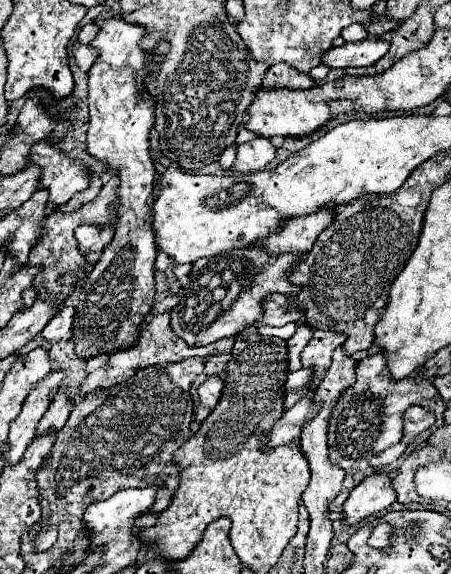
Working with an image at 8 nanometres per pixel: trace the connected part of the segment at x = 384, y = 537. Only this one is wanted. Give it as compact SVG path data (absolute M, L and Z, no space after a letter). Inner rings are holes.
M378 524L372 530L370 538L368 538L368 546L372 546L372 548L388 548L390 546L390 538L392 538L392 530L394 528L390 524Z

